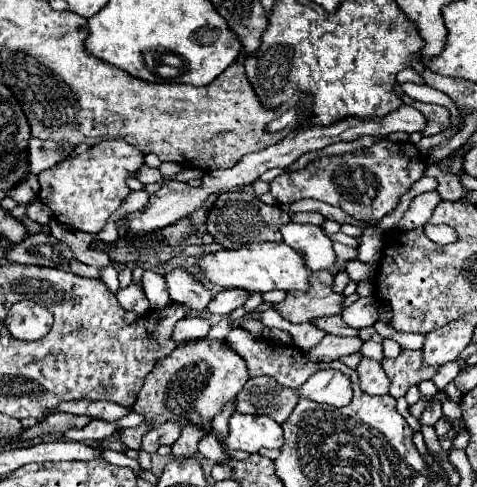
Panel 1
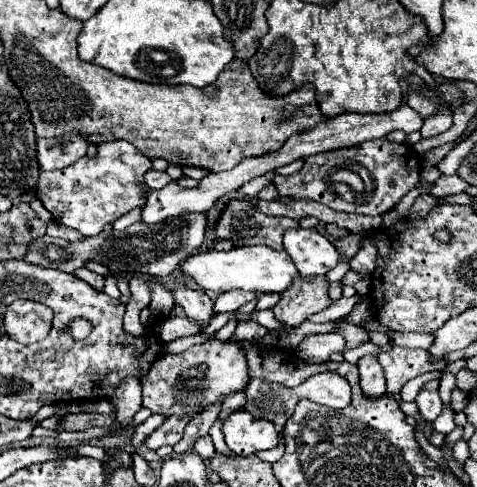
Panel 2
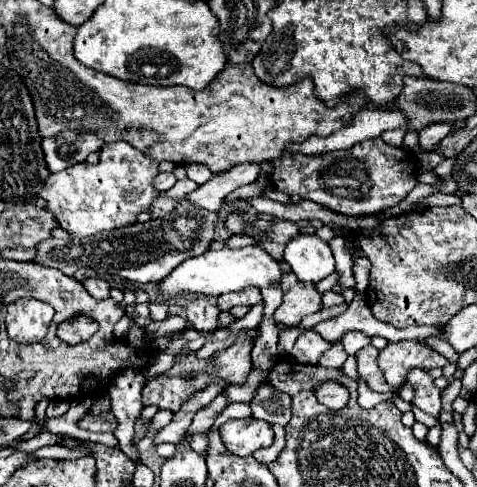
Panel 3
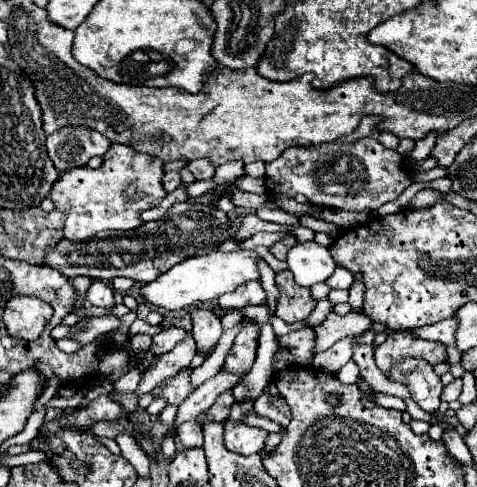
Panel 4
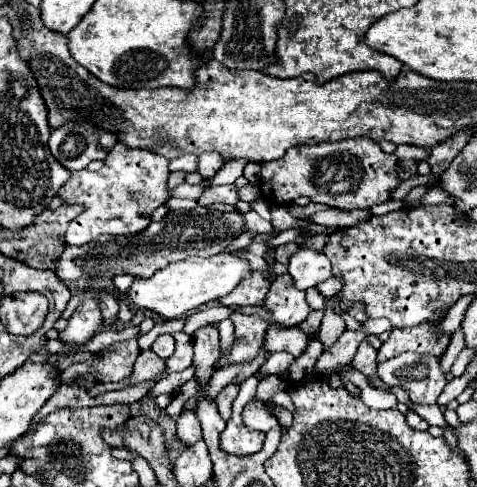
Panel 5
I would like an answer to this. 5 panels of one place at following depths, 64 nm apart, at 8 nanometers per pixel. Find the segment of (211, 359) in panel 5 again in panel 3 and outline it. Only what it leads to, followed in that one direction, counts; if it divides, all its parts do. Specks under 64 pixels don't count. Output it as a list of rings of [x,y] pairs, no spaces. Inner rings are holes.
[[[192,296],[186,300],[186,320],[196,330],[214,330],[218,326],[218,308],[204,296]]]

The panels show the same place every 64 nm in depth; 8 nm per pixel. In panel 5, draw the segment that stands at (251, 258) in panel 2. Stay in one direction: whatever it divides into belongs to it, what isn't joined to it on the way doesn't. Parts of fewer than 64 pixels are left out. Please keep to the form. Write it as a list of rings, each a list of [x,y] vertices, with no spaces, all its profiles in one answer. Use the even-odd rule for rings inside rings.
[[[222,252],[210,258],[190,256],[182,262],[168,264],[168,268],[162,268],[152,278],[134,278],[134,284],[126,294],[128,294],[128,302],[134,304],[136,308],[142,310],[146,308],[172,320],[172,318],[180,318],[188,310],[196,310],[204,302],[212,302],[230,294],[240,284],[240,280],[250,276],[250,272],[252,272],[250,262],[236,254]]]

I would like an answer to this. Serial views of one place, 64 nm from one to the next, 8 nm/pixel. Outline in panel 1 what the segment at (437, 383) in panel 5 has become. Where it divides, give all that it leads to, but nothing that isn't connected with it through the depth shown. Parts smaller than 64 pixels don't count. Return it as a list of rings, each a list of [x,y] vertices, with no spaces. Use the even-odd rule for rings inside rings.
[[[434,402],[434,404],[430,404],[430,406],[422,412],[420,424],[422,424],[422,426],[434,426],[440,418],[442,418],[442,406],[440,406],[438,402]]]

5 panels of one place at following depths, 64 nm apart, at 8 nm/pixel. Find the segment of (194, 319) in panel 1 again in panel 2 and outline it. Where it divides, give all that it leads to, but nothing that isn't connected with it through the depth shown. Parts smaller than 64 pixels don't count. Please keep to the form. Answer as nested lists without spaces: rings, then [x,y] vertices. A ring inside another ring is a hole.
[[[174,316],[174,318],[162,320],[162,322],[160,322],[160,328],[158,328],[158,332],[162,332],[160,338],[162,338],[164,342],[172,342],[172,340],[182,338],[182,336],[202,334],[202,330],[204,330],[204,328],[202,328],[200,324],[188,320],[186,316]]]

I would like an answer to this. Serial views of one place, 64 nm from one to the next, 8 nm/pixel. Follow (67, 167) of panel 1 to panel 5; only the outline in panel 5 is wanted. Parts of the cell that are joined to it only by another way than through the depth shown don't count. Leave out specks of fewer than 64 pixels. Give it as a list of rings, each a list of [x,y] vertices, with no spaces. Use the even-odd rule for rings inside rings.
[[[120,142],[108,152],[104,160],[104,172],[90,172],[90,170],[76,170],[72,176],[60,186],[58,198],[64,204],[82,204],[84,210],[78,214],[66,230],[64,240],[68,244],[88,244],[96,240],[100,234],[114,234],[114,236],[128,236],[144,230],[150,224],[150,214],[160,204],[164,204],[168,194],[168,160],[148,150],[128,148]]]

